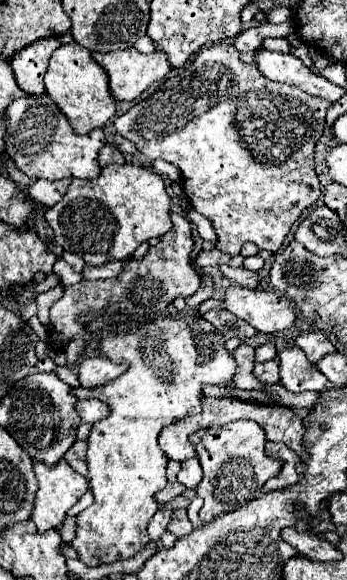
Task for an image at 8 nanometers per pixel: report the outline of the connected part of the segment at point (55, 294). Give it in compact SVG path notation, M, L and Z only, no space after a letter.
M56 285L54 289L50 289L50 291L46 291L46 293L40 293L40 295L36 297L38 317L42 319L44 325L48 325L48 311L50 311L50 307L52 307L62 295L64 295L64 287L62 287L62 285Z

